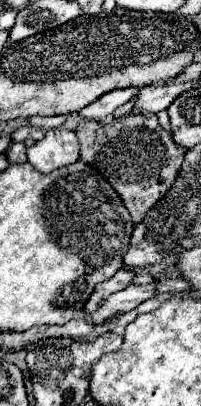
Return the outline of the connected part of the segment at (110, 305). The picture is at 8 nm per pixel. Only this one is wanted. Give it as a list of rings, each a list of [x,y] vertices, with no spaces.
[[[153,279],[153,283],[149,283],[149,285],[129,285],[127,289],[109,295],[109,299],[103,301],[103,307],[99,307],[93,315],[87,315],[85,319],[99,323],[99,319],[105,319],[107,315],[111,315],[111,311],[127,313],[127,311],[135,309],[139,303],[151,299],[157,293],[157,285],[159,285],[159,279]]]

